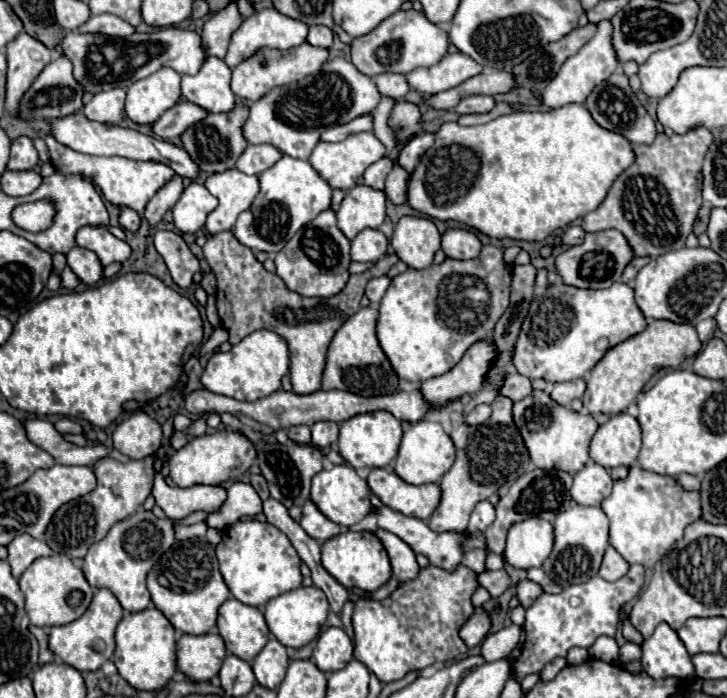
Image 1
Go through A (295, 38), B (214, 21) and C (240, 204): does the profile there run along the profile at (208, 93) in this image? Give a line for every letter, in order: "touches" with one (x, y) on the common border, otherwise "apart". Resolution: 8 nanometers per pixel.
A: touches (227, 64)
B: touches (215, 55)
C: apart

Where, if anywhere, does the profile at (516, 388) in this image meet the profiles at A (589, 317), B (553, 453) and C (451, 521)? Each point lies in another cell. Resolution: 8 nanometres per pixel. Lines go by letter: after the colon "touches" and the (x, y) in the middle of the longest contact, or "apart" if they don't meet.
A: touches (521, 373)
B: touches (525, 396)
C: touches (507, 397)

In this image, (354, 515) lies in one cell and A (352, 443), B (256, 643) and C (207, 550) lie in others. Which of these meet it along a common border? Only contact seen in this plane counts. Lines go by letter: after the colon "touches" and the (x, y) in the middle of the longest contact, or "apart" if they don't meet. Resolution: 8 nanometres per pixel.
A: touches (352, 466)
B: apart
C: apart

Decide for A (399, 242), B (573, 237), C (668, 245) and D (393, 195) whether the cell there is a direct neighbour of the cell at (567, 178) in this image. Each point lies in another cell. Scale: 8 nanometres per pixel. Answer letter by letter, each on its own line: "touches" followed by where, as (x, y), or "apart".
A: touches (424, 215)
B: touches (567, 226)
C: touches (612, 183)
D: touches (407, 187)

